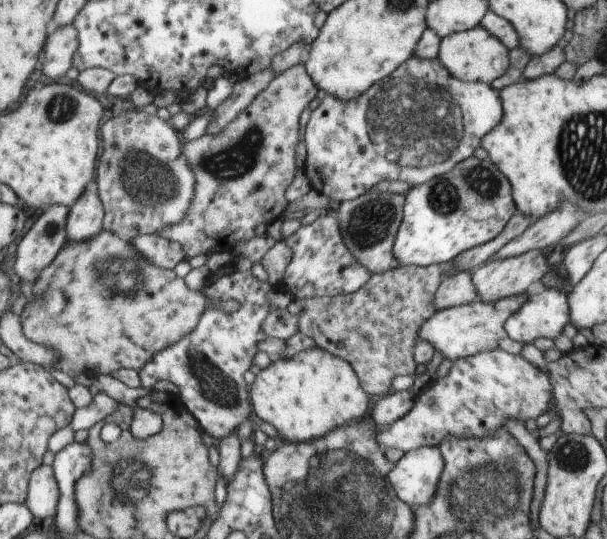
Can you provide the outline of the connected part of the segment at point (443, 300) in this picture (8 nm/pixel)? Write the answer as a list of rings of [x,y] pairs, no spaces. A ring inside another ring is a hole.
[[[472,271],[456,272],[453,276],[444,276],[435,297],[439,310],[464,306],[477,301],[477,294],[472,284]]]

